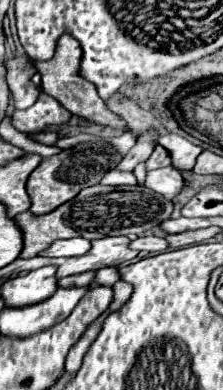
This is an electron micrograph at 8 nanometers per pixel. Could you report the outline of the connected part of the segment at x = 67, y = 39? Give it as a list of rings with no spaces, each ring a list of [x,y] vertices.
[[[62,35],[60,41],[58,41],[58,47],[56,47],[56,55],[48,61],[36,61],[34,67],[36,71],[42,75],[42,89],[60,99],[60,103],[64,103],[66,107],[70,107],[70,111],[76,115],[76,117],[84,117],[92,123],[100,123],[100,125],[110,125],[114,129],[120,129],[120,131],[132,131],[128,127],[128,123],[114,111],[108,109],[108,105],[98,97],[96,93],[96,87],[92,87],[92,83],[84,83],[84,79],[78,77],[78,67],[80,67],[80,55],[82,55],[82,49],[80,49],[80,43],[76,43],[76,39],[72,39],[70,35]]]

